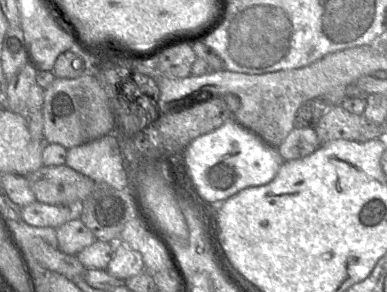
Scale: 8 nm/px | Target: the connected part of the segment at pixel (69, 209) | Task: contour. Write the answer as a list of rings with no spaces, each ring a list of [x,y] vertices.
[[[35,201],[22,207],[21,215],[30,225],[57,229],[66,222],[80,217],[81,205],[51,205]]]

